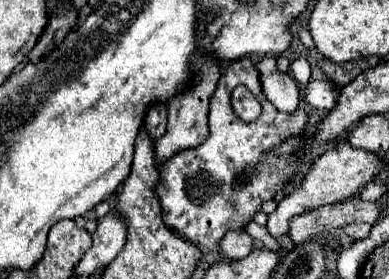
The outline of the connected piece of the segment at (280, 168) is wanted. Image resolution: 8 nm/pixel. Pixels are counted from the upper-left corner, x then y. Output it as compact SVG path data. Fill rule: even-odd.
M240 58L230 62L230 66L224 70L218 88L214 92L214 96L210 98L210 136L208 140L204 140L198 148L188 148L182 150L178 154L172 156L172 160L164 160L160 164L160 180L156 184L156 196L160 200L162 206L162 220L164 224L182 234L184 238L188 238L190 242L194 242L196 246L204 246L210 250L218 250L218 240L228 232L228 230L240 230L244 228L256 210L260 210L260 204L270 200L278 190L282 190L282 186L296 174L298 170L298 162L296 156L304 154L304 150L300 150L294 156L268 156L266 152L272 150L274 146L282 144L290 134L298 134L304 132L304 124L308 122L308 116L304 114L304 110L298 110L296 114L284 114L278 112L264 96L262 96L262 88L260 88L260 80L258 80L258 70L254 66L254 62L250 58ZM244 84L262 104L262 116L256 122L244 124L242 120L238 120L230 108L230 92L238 86ZM246 170L252 174L248 182L240 184L236 182L238 174Z

